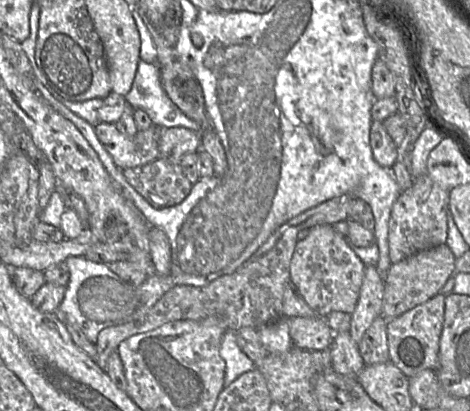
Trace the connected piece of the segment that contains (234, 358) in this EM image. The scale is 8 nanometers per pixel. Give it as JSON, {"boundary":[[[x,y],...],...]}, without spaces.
{"boundary":[[[227,330],[223,334],[220,355],[225,361],[224,388],[241,374],[255,368],[255,363],[239,348],[236,331]]]}

